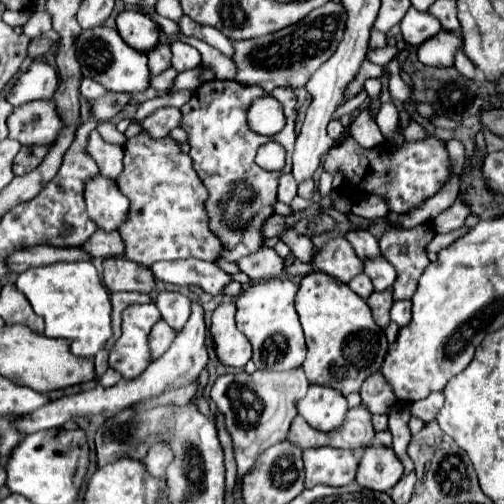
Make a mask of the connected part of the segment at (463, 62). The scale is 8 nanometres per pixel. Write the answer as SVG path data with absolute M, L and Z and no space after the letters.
M460 51L458 55L456 55L456 61L454 61L454 67L462 73L462 75L466 75L466 77L470 77L470 79L476 79L476 69L474 69L474 65L472 65L472 61Z

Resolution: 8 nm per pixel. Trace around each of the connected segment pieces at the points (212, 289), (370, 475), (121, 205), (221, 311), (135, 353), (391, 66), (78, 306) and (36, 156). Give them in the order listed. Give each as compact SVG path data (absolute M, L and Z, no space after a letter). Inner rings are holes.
M158 261L152 265L152 273L172 285L198 285L210 295L224 293L224 287L232 281L216 263L206 261Z
M370 445L362 451L358 461L356 481L366 489L374 491L390 491L392 485L402 477L404 465L398 455L384 445Z
M100 173L90 177L84 187L84 199L88 205L88 215L98 227L112 231L124 223L128 213L128 199L120 193L112 179L102 177Z
M234 303L218 305L212 315L210 333L214 337L214 349L216 349L218 361L228 367L242 369L250 361L252 353L250 353L248 339L236 327L234 313L236 313Z
M134 303L122 311L122 335L108 357L108 365L118 371L122 379L136 379L150 365L152 357L148 349L148 333L158 319L160 313L154 303Z
M397 56L386 65L390 72L388 89L394 101L405 103L409 100L410 87L402 80L399 74L399 63Z
M90 261L32 267L18 275L16 287L26 295L34 313L46 321L44 335L70 339L70 351L76 357L94 357L112 337L110 295Z
M22 147L12 165L14 175L26 175L26 173L34 171L40 165L40 161L44 159L44 153L48 153L48 149L50 147Z

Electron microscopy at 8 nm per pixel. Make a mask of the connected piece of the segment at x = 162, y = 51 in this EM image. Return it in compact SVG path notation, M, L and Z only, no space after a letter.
M158 43L154 49L148 51L148 65L152 69L152 75L164 71L170 65L170 45L168 43Z

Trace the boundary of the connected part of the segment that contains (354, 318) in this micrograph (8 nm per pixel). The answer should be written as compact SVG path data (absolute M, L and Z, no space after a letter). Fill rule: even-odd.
M322 271L304 275L296 293L296 311L306 335L308 353L302 369L310 383L334 387L348 395L358 391L364 379L382 367L388 351L386 335L374 323L366 301L356 297L346 283L340 283Z

